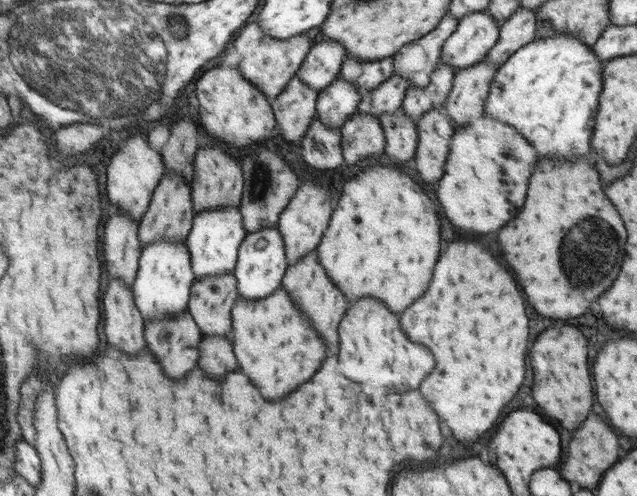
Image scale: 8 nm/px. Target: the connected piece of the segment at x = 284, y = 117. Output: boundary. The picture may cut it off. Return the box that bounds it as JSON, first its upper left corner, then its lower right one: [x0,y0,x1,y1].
[270,76,318,145]

